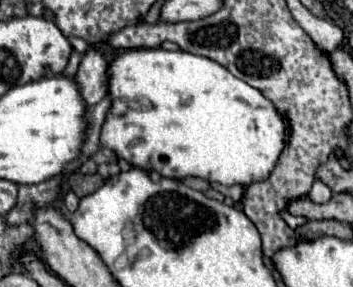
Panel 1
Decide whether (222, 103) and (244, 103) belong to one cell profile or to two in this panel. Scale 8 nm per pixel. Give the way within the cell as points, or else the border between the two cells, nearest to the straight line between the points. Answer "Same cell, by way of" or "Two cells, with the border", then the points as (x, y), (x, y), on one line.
Same cell, by way of (231, 109)

